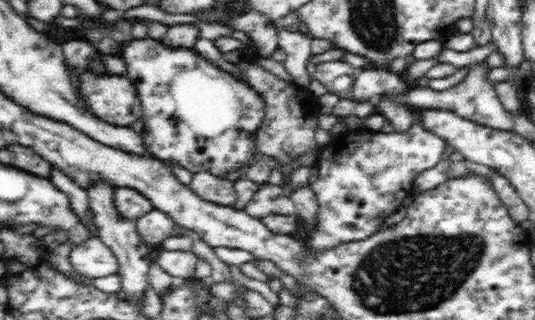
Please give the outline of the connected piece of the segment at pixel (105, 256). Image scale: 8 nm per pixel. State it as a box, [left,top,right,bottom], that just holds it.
[69,236,118,279]

